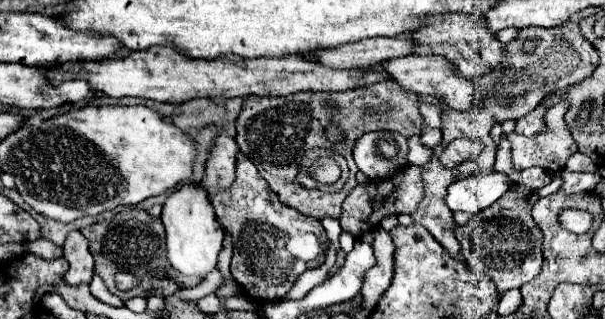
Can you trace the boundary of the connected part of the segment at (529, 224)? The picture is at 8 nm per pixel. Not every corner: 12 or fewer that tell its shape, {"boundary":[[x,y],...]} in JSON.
{"boundary":[[514,183],[456,225],[460,253],[498,293],[542,267],[538,193]]}

